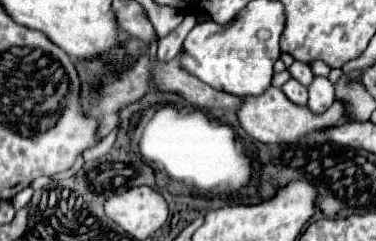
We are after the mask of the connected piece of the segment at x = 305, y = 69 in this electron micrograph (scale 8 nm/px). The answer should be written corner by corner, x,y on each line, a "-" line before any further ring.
294,61
290,67
288,67
288,71
290,71
290,77
294,77
298,83
302,83
302,85
310,85
310,81
314,79
314,75
312,75
312,71
310,71
310,65
308,63
300,63
300,61

